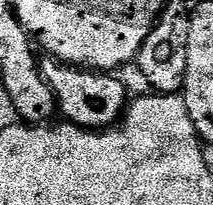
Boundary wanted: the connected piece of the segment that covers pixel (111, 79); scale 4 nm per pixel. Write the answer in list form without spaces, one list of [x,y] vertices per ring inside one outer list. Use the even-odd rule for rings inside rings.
[[[43,56],[40,64],[42,74],[52,87],[54,98],[58,100],[61,116],[71,125],[79,125],[85,129],[108,129],[119,124],[128,104],[126,85],[110,71],[80,69],[77,65],[63,65],[52,57]]]

